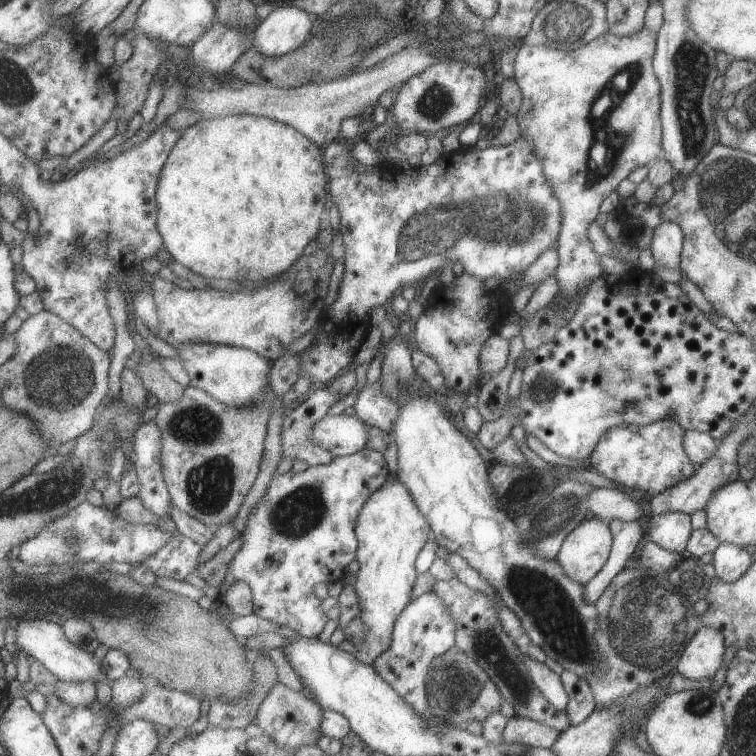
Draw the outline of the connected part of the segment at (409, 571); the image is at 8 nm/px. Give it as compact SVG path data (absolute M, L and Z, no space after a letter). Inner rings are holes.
M397 473L396 477L390 474L386 485L366 502L361 518L358 518L357 533L361 542L358 557L361 569L355 585L365 611L362 618L368 627L366 642L357 646L357 657L364 664L374 665L394 644L397 622L412 604L412 594L420 576L418 556L435 532L430 519L426 518L421 506L418 506L413 491Z

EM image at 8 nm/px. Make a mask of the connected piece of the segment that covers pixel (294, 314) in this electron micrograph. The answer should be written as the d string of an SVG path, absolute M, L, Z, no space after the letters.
M314 238L304 256L288 272L282 274L277 282L271 282L257 291L232 294L212 288L184 290L172 281L153 278L152 289L161 327L157 336L176 349L188 342L242 346L258 351L275 364L294 341L306 336L321 322L327 311L326 298L337 260L331 251Z

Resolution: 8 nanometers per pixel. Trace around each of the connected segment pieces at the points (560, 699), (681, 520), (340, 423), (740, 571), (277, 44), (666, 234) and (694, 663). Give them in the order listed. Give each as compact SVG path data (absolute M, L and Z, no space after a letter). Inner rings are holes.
M526 655L524 662L528 664L528 674L546 695L546 700L558 710L565 710L569 698L564 688L561 676L554 673L546 664L536 662L534 658Z
M668 512L645 521L650 540L660 548L685 557L687 544L692 534L692 521L683 512Z
M328 415L316 422L314 438L324 450L330 450L337 457L349 457L368 448L370 427L357 415Z
M720 543L714 551L713 561L716 577L730 584L736 582L752 566L754 558L744 549L728 543Z
M277 7L261 21L256 48L266 56L286 56L304 46L312 37L316 16L298 7Z
M661 220L653 232L653 242L650 245L653 257L659 266L668 269L678 269L681 263L684 233L679 224Z
M701 624L679 658L676 671L684 678L712 678L724 662L724 635L720 630Z

